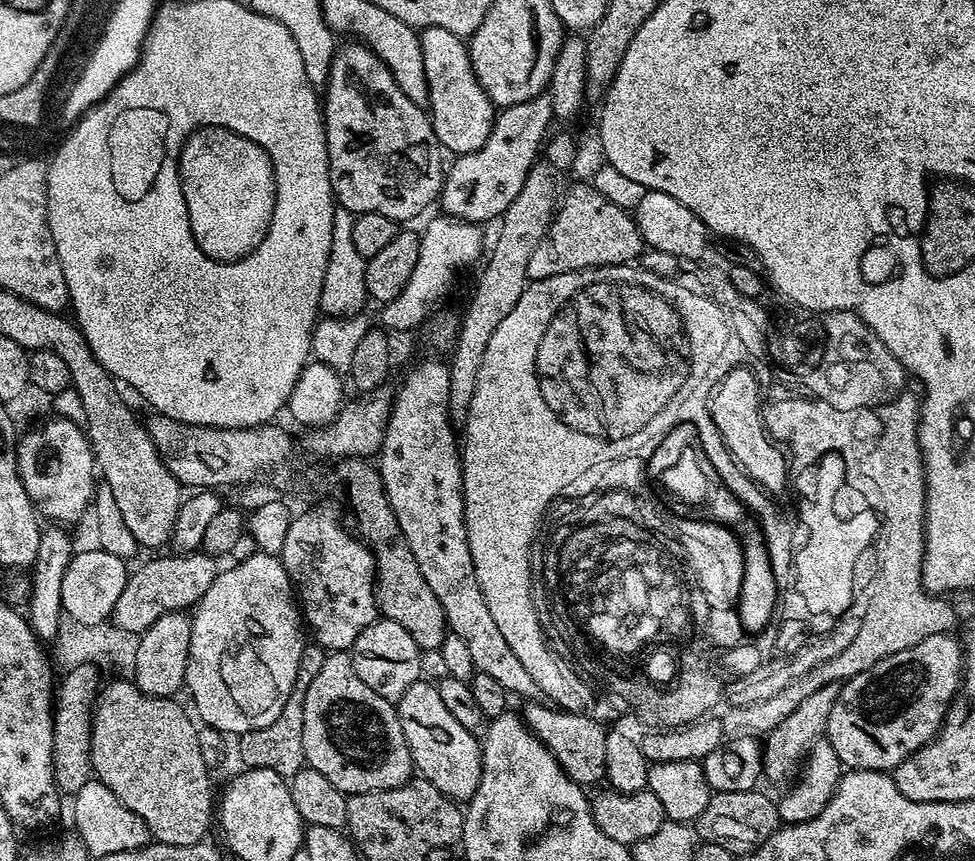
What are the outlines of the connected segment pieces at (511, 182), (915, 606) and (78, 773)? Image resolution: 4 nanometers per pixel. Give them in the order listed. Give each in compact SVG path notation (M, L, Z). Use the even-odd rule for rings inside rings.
M541 94L535 96L534 98L530 98L526 102L518 102L514 106L510 106L509 108L503 109L497 115L496 121L494 122L494 126L492 127L492 133L490 134L490 138L486 142L486 146L482 146L478 149L477 152L471 152L470 154L466 154L465 156L456 156L453 159L453 164L449 163L446 168L446 175L444 178L444 186L440 190L440 195L438 197L438 204L447 215L457 219L457 220L466 220L469 224L479 224L483 225L485 223L484 220L492 220L495 221L497 218L504 215L504 211L508 209L510 206L510 202L514 202L514 198L518 198L518 190L522 190L522 186L526 182L526 178L528 177L528 171L532 169L533 164L536 163L538 157L542 152L542 145L545 143L546 135L544 136L544 131L547 130L551 124L554 123L554 117L552 114L552 103L550 102L550 98L547 94Z
M905 390L892 403L879 409L878 424L882 428L879 465L887 466L885 479L877 484L888 488L888 511L891 526L885 539L885 563L879 579L871 589L869 609L866 610L858 636L840 654L835 654L809 670L772 698L744 707L733 707L726 724L736 734L767 734L773 732L783 720L790 718L810 694L827 684L849 680L854 674L868 670L874 662L882 662L898 650L918 646L926 638L939 632L947 633L958 623L951 603L939 595L927 592L922 582L924 561L924 460L920 457L918 426L920 400L911 390Z
M86 664L74 666L63 673L64 681L59 681L58 695L54 700L54 750L52 751L52 769L54 770L54 782L61 793L74 794L86 786L88 780L93 779L92 770L92 709L96 706L96 698L102 687L102 679L98 673L97 665Z

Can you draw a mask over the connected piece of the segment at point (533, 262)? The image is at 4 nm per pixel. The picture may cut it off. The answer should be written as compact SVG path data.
M591 183L576 184L563 193L548 235L538 242L538 250L530 258L529 281L554 278L554 274L577 272L587 268L605 268L635 261L646 245L629 209L614 206L610 198L598 194Z

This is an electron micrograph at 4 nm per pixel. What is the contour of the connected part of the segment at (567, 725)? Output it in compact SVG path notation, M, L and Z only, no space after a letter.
M528 702L522 711L522 719L537 736L543 740L554 754L554 758L562 766L562 770L575 784L589 786L605 779L606 770L606 738L608 732L599 723L599 719L591 716L579 716L563 712L560 708L547 703Z

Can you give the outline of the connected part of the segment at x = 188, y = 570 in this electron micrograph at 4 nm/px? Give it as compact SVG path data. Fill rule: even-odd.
M203 550L171 554L172 556L160 555L164 554L153 555L156 557L153 560L146 561L141 568L133 567L131 569L126 587L122 589L118 602L114 602L114 610L110 620L111 623L118 625L122 630L136 633L145 632L150 626L154 626L154 622L158 622L158 618L162 618L162 614L195 609L196 603L202 598L202 594L206 594L206 590L210 590L210 582L214 582L218 571L217 557L209 556Z

